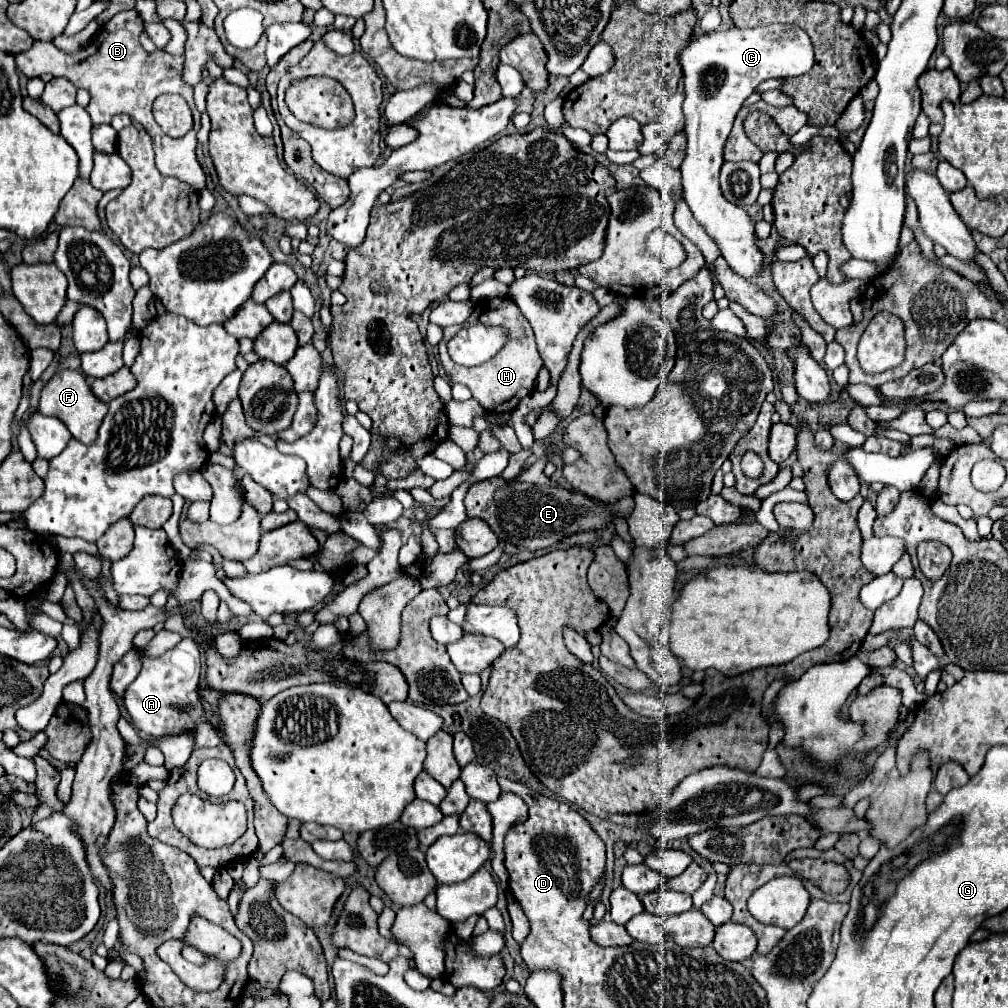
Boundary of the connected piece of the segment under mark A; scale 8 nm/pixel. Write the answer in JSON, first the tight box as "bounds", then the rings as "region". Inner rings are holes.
{"bounds":[124,638,222,746],"region":[[[184,638],[176,648],[164,652],[158,658],[150,658],[140,652],[140,660],[142,670],[124,696],[124,704],[132,718],[134,728],[138,728],[148,736],[196,732],[196,746],[218,746],[222,742],[218,730],[202,718],[202,706],[198,698],[198,680],[202,662],[196,642]]]}

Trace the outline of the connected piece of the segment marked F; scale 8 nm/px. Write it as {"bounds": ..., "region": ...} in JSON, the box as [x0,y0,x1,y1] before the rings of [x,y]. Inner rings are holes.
{"bounds":[38,370,108,444],"region":[[[62,370],[62,372],[56,372],[48,382],[46,386],[42,388],[42,394],[40,394],[40,406],[38,406],[40,414],[44,416],[54,416],[58,420],[62,420],[70,434],[82,442],[82,444],[92,444],[96,442],[96,436],[98,436],[98,428],[102,424],[102,420],[106,418],[108,414],[108,404],[98,400],[92,390],[90,390],[90,384],[86,380],[86,376],[82,372],[74,372],[74,370]]]}

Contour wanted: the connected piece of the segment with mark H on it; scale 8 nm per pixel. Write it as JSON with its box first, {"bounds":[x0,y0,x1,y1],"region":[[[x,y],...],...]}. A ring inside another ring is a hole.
{"bounds":[440,298,542,412],"region":[[[494,298],[494,300],[482,300],[476,304],[472,316],[468,318],[468,322],[482,322],[482,324],[498,324],[508,332],[508,340],[502,346],[502,350],[490,358],[488,362],[474,366],[474,368],[464,368],[464,366],[456,366],[456,362],[448,356],[446,344],[448,340],[456,334],[456,326],[448,326],[444,328],[444,340],[440,342],[440,362],[450,378],[450,382],[458,382],[470,388],[474,400],[478,400],[478,404],[488,410],[488,412],[508,412],[510,408],[510,400],[514,398],[514,404],[518,404],[520,398],[528,396],[534,388],[538,370],[542,368],[542,358],[538,354],[538,348],[534,344],[534,332],[528,324],[528,320],[524,320],[524,316],[520,316],[520,310],[516,308],[516,304],[512,304],[510,298]]]}

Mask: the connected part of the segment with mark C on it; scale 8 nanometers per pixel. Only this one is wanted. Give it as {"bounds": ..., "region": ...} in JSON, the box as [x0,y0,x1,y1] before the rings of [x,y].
{"bounds":[680,24,814,280],"region":[[[770,24],[770,26],[760,26],[760,28],[750,28],[750,30],[740,30],[740,28],[728,28],[728,30],[716,30],[710,34],[702,34],[700,38],[692,38],[688,48],[682,50],[680,54],[680,64],[684,72],[684,116],[686,116],[686,134],[688,134],[688,148],[686,148],[686,158],[680,166],[682,172],[682,186],[684,186],[684,200],[688,208],[692,210],[694,218],[698,224],[706,230],[708,236],[718,244],[724,260],[728,266],[740,274],[746,280],[754,280],[762,274],[764,268],[764,254],[756,246],[756,232],[754,232],[754,222],[748,216],[748,212],[736,204],[730,204],[720,190],[720,168],[722,168],[722,148],[724,142],[732,130],[732,122],[742,108],[744,100],[758,88],[764,80],[768,78],[792,78],[792,76],[802,76],[808,74],[810,68],[814,66],[814,50],[810,44],[808,34],[800,30],[796,24]]]}

